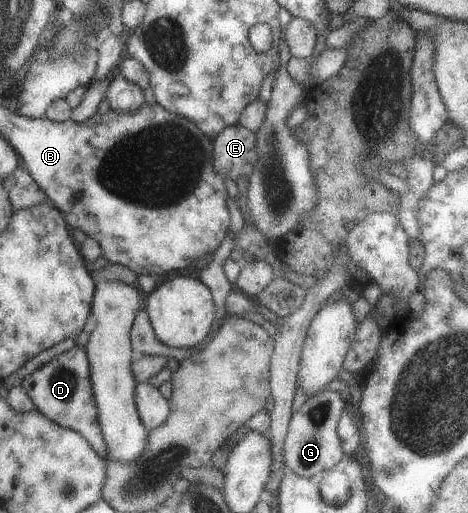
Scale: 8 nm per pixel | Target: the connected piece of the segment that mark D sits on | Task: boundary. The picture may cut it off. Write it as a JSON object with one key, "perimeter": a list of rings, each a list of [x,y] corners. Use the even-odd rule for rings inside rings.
{"perimeter":[[[79,344],[54,356],[50,361],[27,374],[20,382],[20,388],[29,396],[34,409],[47,420],[66,429],[78,432],[88,445],[105,459],[106,444],[103,440],[96,416],[93,387],[89,380],[89,365],[86,350]]]}

